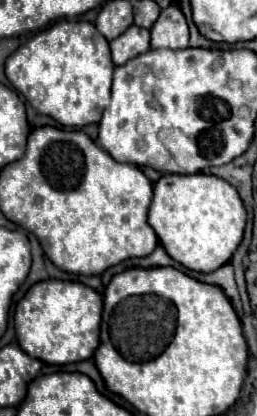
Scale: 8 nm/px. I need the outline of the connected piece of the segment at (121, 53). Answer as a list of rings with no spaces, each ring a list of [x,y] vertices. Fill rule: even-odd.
[[[129,26],[121,36],[117,36],[111,42],[111,56],[113,56],[113,64],[121,66],[127,60],[131,60],[133,56],[147,52],[151,48],[149,44],[149,30],[141,28],[141,26]]]

